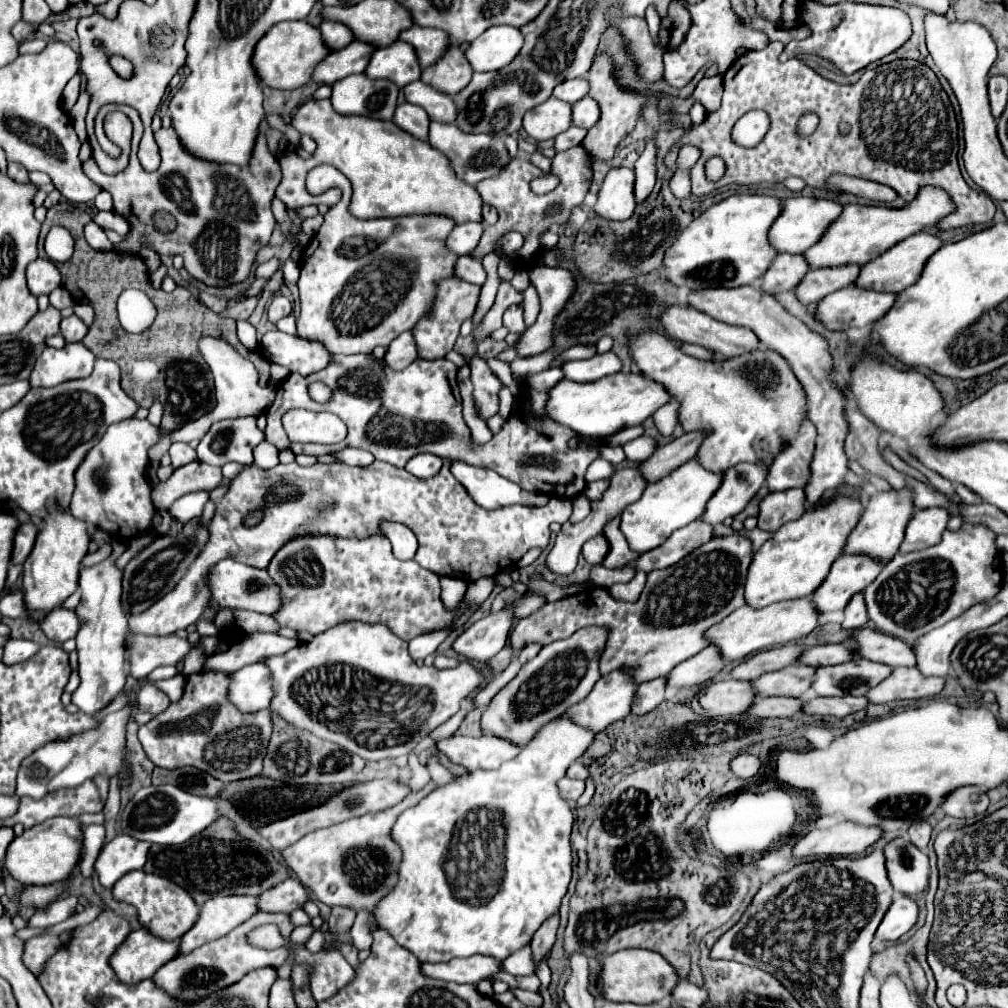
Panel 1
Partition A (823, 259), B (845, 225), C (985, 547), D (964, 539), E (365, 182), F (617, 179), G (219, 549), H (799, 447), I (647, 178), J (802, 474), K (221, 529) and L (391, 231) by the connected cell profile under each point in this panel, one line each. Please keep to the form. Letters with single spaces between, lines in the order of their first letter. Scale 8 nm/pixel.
A B
C D
E
F
G K
H J
I
L

